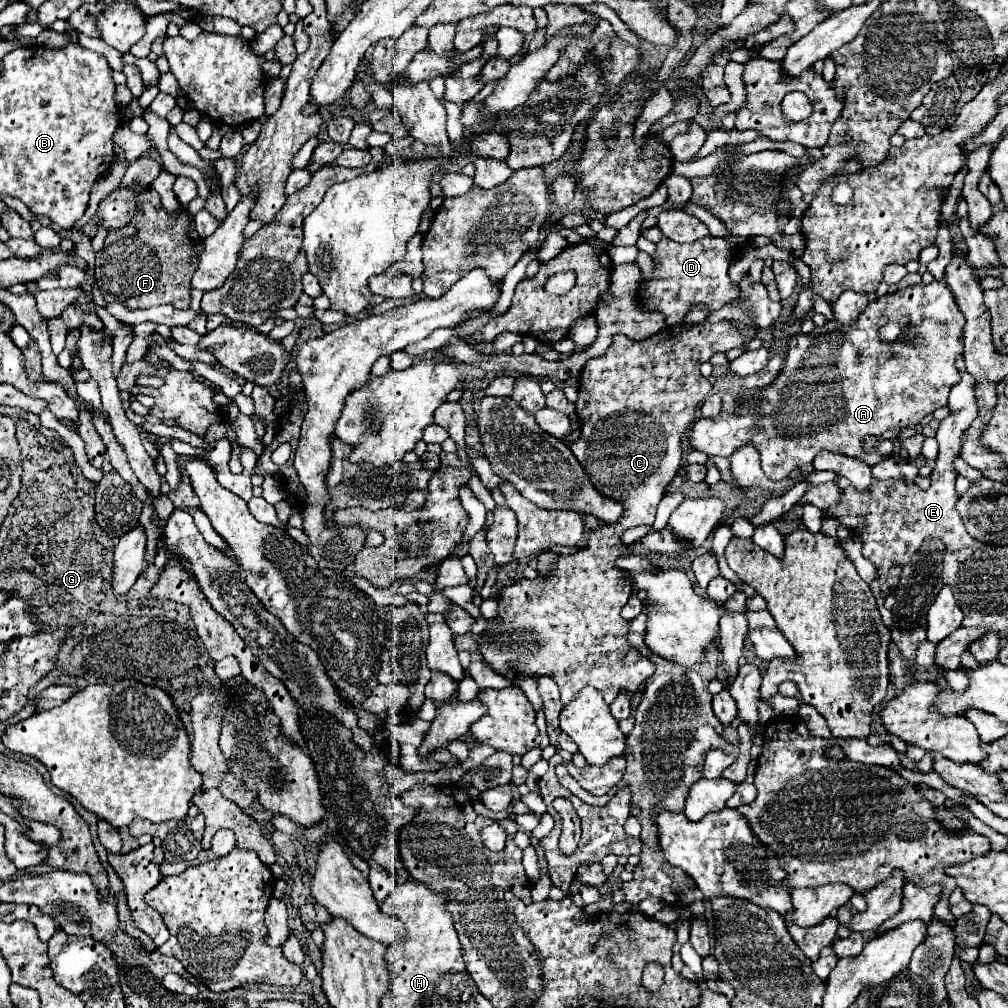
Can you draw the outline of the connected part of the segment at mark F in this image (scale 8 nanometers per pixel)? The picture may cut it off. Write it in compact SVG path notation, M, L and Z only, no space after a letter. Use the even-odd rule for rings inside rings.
M147 190L139 196L139 214L123 230L111 230L103 248L95 254L95 276L105 302L119 302L129 310L171 304L187 310L191 304L191 276L199 264L203 238L195 230L193 216L183 208L175 218L163 210L159 194Z

